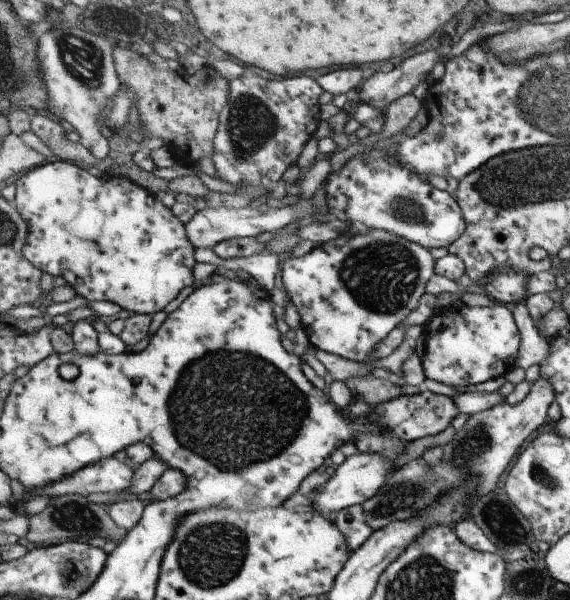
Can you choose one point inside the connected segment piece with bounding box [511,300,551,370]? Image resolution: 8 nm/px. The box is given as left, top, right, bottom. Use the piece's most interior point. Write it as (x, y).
(534, 349)

